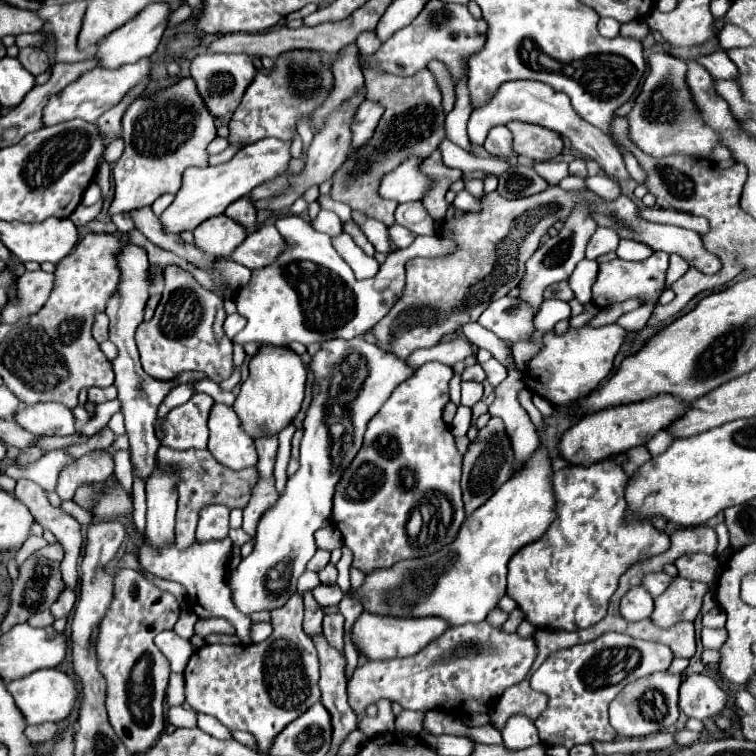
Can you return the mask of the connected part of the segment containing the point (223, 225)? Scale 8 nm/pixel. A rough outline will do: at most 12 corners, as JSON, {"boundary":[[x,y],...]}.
{"boundary":[[225,214],[193,230],[211,256],[229,256],[247,236]]}

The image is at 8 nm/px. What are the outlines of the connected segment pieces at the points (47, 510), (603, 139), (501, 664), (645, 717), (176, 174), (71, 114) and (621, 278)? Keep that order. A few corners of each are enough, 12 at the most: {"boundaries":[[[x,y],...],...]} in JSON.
{"boundaries":[[[17,480],[15,498],[65,548],[63,582],[77,588],[81,526],[49,502],[31,480]],[[513,80],[475,108],[469,140],[511,120],[551,128],[617,180],[629,180],[615,142],[585,122],[569,96]],[[453,626],[409,658],[371,660],[347,692],[357,716],[487,714],[537,656],[535,638]],[[653,672],[609,704],[619,736],[649,736],[679,718],[681,676]],[[191,78],[121,124],[109,216],[177,194],[217,136]],[[151,58],[97,66],[51,96],[45,126],[97,122],[151,72]],[[667,252],[643,262],[599,264],[593,304],[639,298],[655,302],[665,290]]]}

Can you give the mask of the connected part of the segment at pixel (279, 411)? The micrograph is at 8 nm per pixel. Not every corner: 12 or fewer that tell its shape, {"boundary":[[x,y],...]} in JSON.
{"boundary":[[263,344],[233,404],[255,438],[293,422],[307,368]]}

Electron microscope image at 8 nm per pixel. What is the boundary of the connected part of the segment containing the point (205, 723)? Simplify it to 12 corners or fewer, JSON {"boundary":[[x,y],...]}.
{"boundary":[[197,714],[197,727],[221,740],[233,738],[214,717]]}

